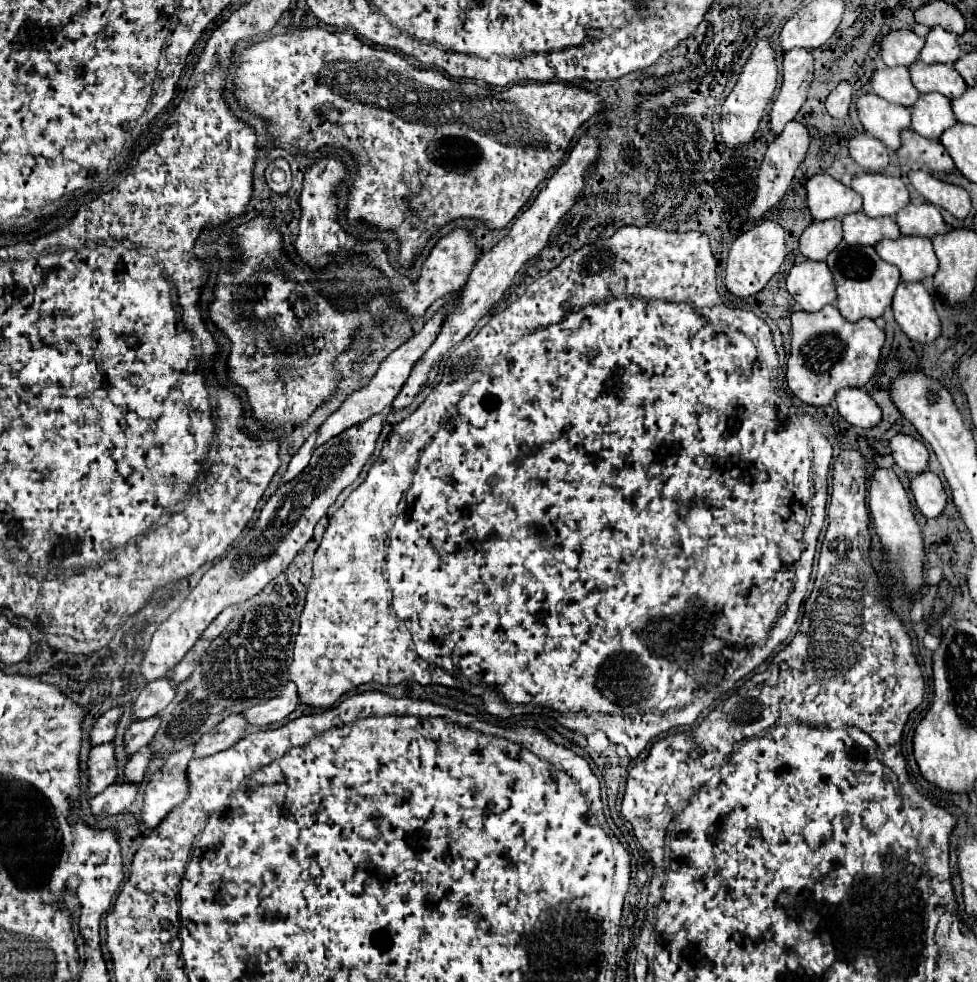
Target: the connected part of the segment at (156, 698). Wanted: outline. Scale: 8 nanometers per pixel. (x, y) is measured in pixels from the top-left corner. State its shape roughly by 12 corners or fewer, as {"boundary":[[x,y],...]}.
{"boundary":[[168,677],[148,683],[134,701],[134,717],[158,715],[176,695]]}

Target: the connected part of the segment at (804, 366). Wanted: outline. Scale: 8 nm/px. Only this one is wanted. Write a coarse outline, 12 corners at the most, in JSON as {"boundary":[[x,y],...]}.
{"boundary":[[792,313],[790,391],[826,407],[876,375],[884,331]]}

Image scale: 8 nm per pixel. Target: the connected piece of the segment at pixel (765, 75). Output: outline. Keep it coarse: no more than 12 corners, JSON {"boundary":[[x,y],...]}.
{"boundary":[[760,39],[720,115],[726,147],[748,143],[776,89],[776,53]]}

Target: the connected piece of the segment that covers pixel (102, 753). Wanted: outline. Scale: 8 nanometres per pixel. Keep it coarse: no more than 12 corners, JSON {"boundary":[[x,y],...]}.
{"boundary":[[114,743],[90,751],[90,797],[118,777]]}

